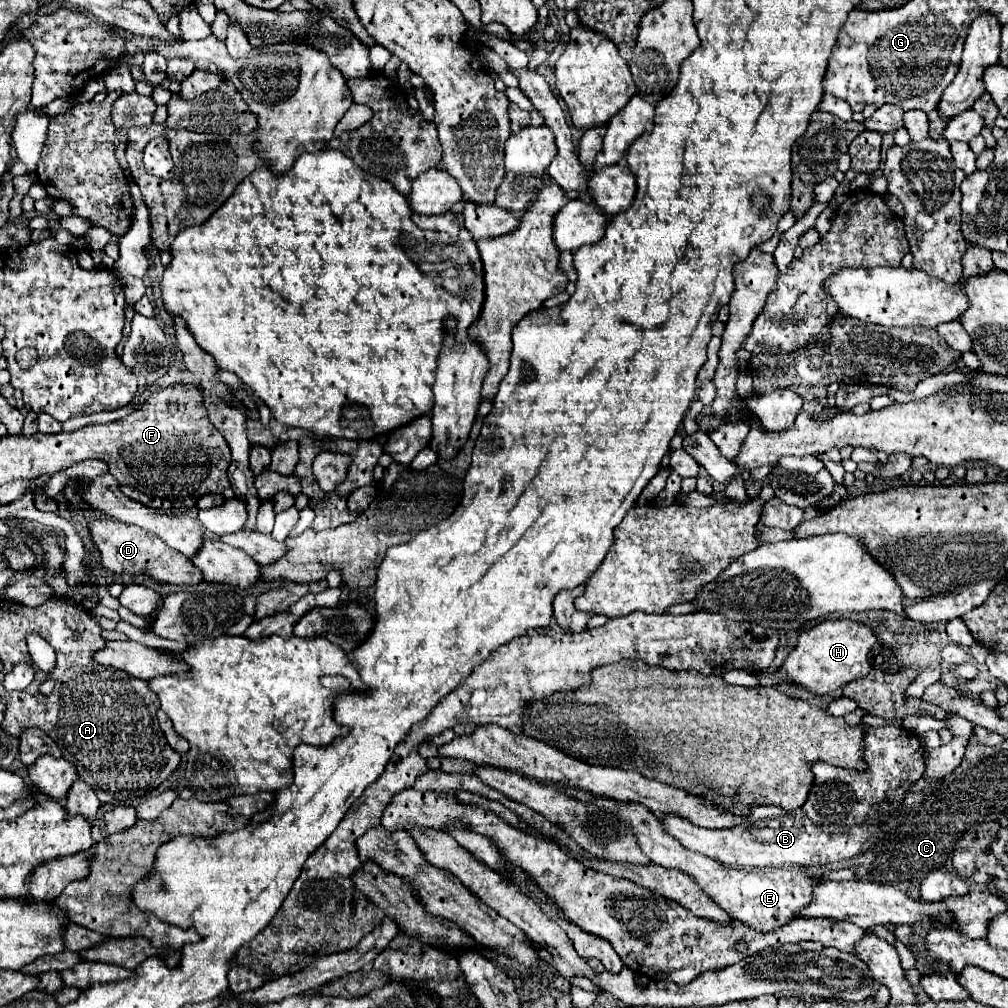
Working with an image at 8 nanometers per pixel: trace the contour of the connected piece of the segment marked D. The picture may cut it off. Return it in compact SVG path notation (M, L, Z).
M91 517L89 519L89 533L91 533L93 545L101 553L99 563L105 571L131 573L131 575L141 573L141 575L153 577L157 581L177 583L177 585L183 585L183 583L195 585L203 579L203 575L199 575L199 569L187 557L183 557L183 553L167 547L159 537L143 531L141 527L119 523L119 521L107 519L107 517Z

